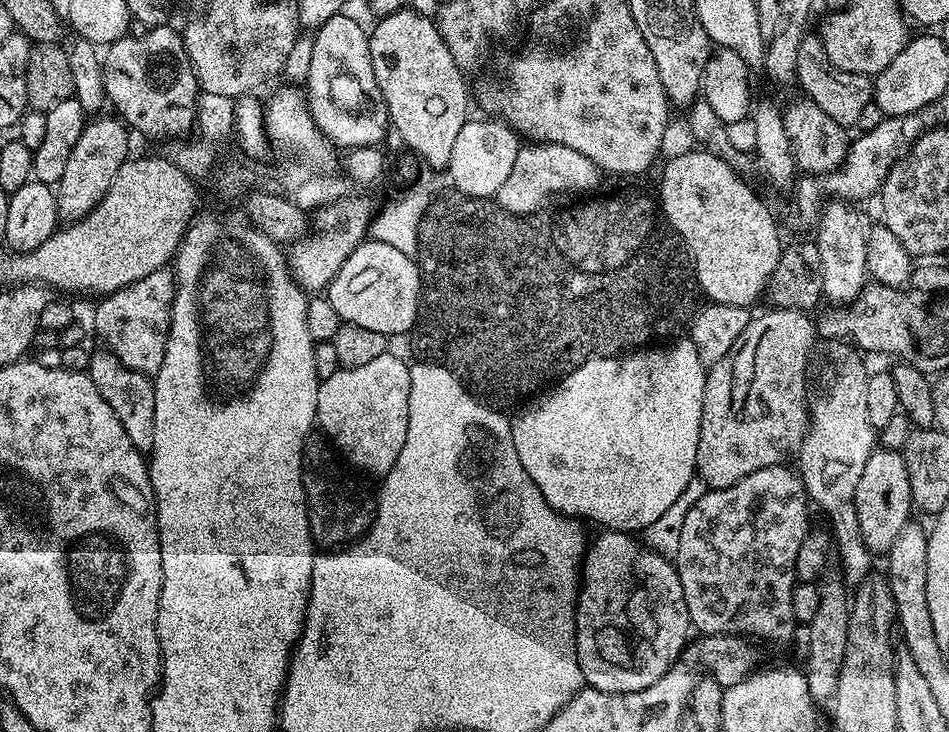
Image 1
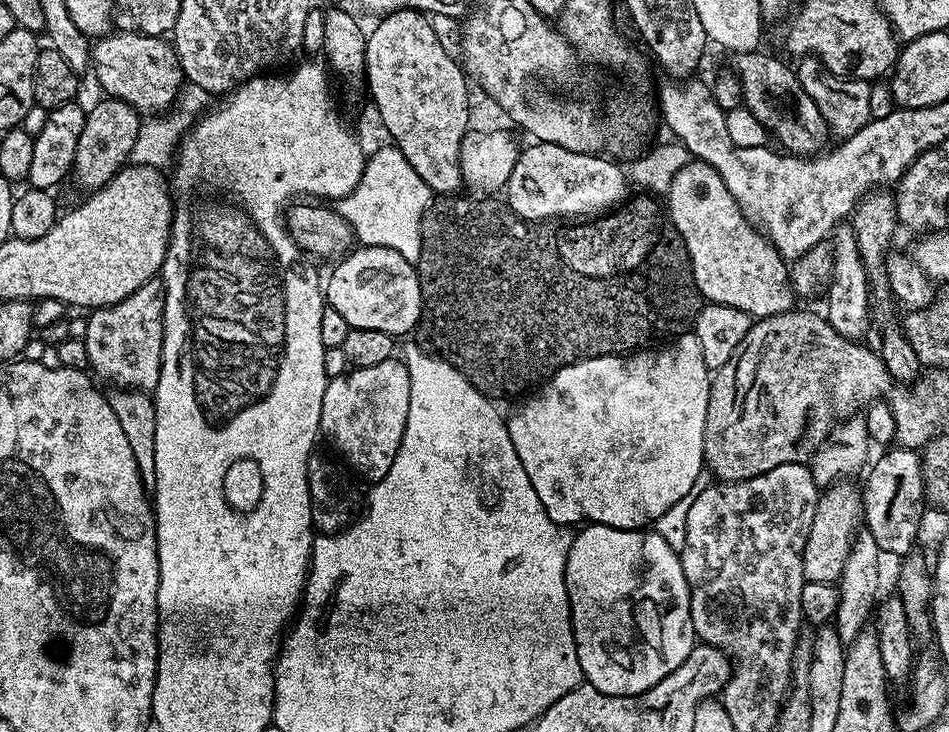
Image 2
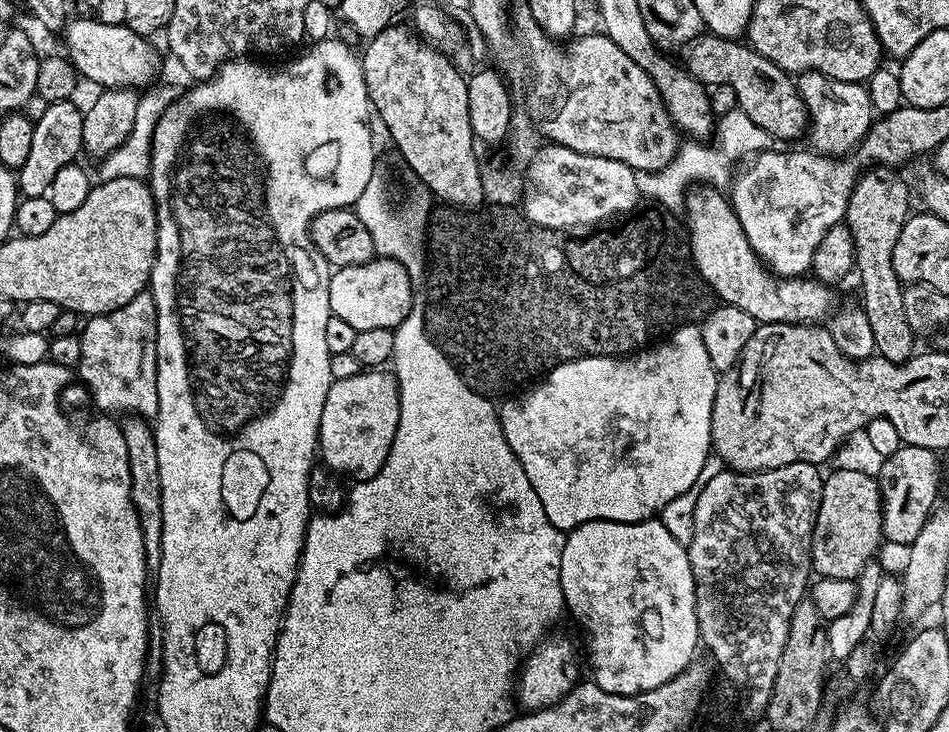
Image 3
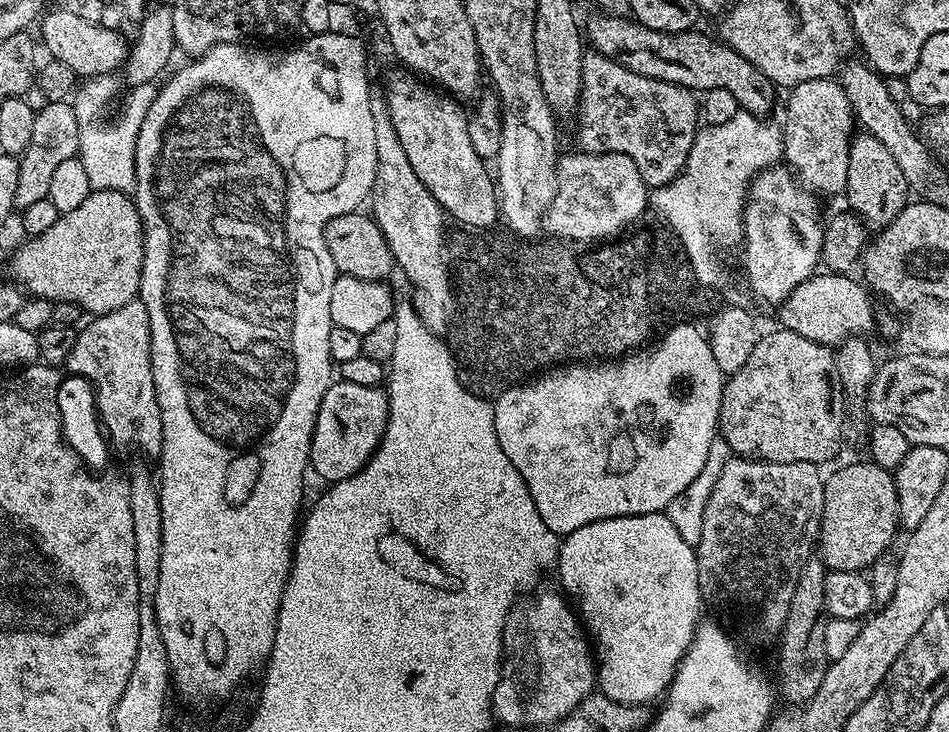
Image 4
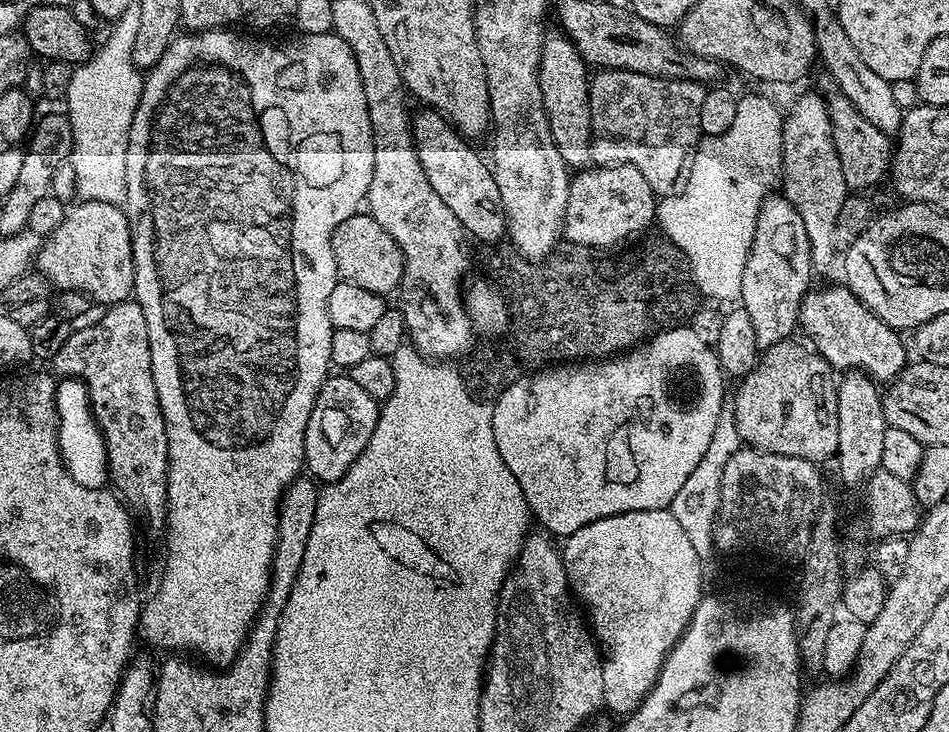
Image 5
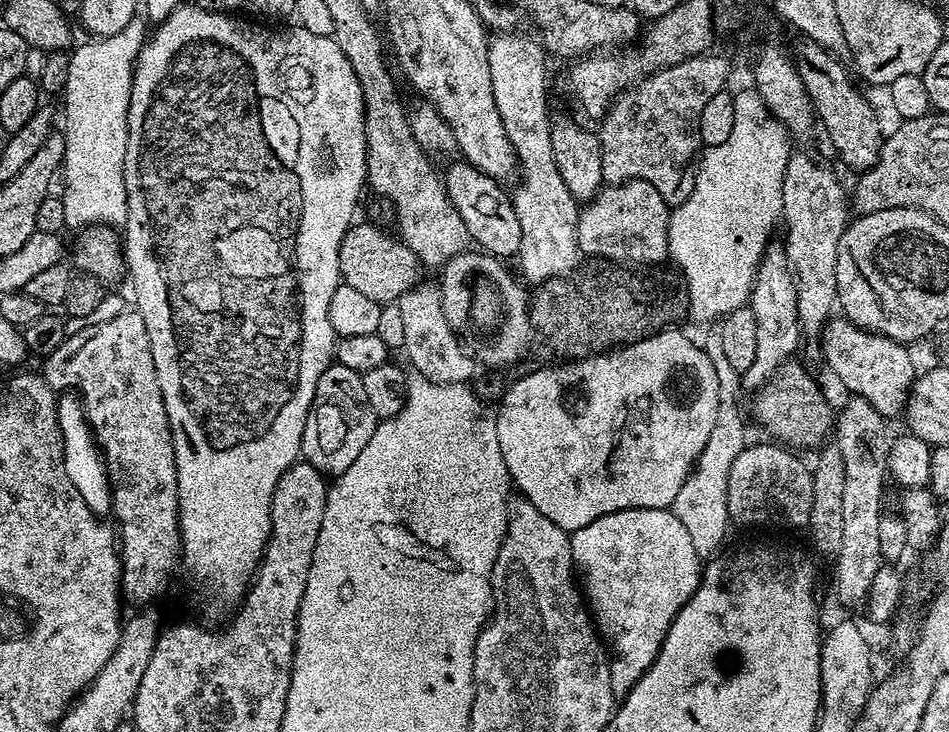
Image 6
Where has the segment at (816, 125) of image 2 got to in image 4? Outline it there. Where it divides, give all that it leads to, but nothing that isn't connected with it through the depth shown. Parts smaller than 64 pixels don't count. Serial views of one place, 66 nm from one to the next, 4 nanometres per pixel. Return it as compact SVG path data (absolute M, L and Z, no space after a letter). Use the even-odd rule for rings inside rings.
M595 14L586 20L586 40L595 51L626 66L634 74L671 84L681 84L697 94L710 90L730 90L743 111L764 118L776 100L777 85L746 62L730 45L715 35L703 36L700 30L659 32L650 30L635 18ZM592 43L592 44L591 44Z

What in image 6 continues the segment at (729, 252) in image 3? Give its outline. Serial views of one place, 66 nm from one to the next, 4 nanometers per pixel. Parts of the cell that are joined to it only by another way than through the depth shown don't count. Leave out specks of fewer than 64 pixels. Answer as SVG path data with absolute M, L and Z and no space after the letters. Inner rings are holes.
M842 316L824 325L824 360L833 374L852 394L871 403L878 414L892 418L905 409L908 393L915 383L916 370L909 347L885 335L861 328Z

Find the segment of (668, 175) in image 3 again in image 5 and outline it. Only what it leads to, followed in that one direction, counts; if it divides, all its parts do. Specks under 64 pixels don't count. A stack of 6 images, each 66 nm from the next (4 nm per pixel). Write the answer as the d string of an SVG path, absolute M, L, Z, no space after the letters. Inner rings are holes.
M743 96L737 99L738 114L726 134L704 136L690 166L690 178L686 190L677 196L665 196L657 203L655 223L665 237L680 247L688 260L688 266L696 271L694 284L699 295L714 298L730 298L735 301L742 290L742 270L746 270L746 258L754 242L754 226L764 204L764 199L777 187L782 173L782 130L784 118L764 96Z

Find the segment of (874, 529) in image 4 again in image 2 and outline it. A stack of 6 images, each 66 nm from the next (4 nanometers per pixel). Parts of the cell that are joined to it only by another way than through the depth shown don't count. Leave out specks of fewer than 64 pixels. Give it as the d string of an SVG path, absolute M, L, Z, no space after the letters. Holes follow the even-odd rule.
M837 482L829 485L820 495L816 504L814 519L811 523L810 535L803 547L803 576L806 582L822 582L823 584L837 583L842 574L842 566L846 566L848 551L852 545L854 534L861 531L864 514L864 498L859 487L852 482Z

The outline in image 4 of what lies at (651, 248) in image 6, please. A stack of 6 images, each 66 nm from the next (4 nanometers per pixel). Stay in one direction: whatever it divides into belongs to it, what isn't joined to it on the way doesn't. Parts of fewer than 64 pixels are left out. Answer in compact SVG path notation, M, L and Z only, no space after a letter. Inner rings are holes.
M575 151L557 159L556 193L544 215L543 231L564 240L607 241L623 233L620 231L649 207L650 189L634 166L634 158L613 152Z

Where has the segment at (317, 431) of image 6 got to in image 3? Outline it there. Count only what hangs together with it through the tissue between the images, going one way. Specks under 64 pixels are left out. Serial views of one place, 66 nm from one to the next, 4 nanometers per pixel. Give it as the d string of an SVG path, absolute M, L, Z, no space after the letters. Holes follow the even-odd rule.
M362 370L353 377L333 380L319 426L318 454L323 465L338 474L358 474L359 481L369 480L389 456L399 417L400 386L391 371Z

